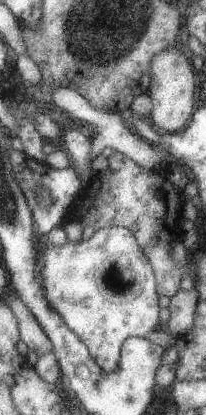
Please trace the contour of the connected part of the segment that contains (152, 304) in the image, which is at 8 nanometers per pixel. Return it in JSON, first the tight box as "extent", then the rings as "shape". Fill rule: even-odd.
{"extent":[42,226,158,372],"shape":[[[122,226],[102,228],[88,241],[67,241],[62,247],[48,245],[42,253],[45,259],[43,278],[53,306],[66,318],[69,326],[90,346],[96,361],[107,372],[119,369],[121,347],[130,336],[145,336],[158,325],[158,295],[152,264],[145,256],[133,230]]]}

